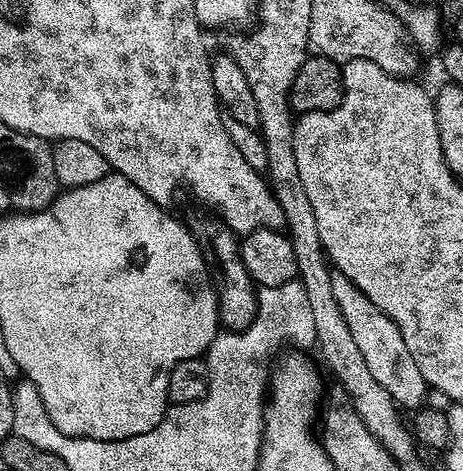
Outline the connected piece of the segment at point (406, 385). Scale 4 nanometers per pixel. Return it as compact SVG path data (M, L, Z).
M337 270L331 271L332 294L336 294L336 302L343 315L348 330L352 330L352 339L368 362L368 370L372 370L372 378L388 390L388 394L394 400L399 409L417 410L423 407L428 387L424 374L420 374L420 366L412 359L412 353L408 351L408 345L404 343L404 336L400 334L400 328L374 302L369 300L362 291L354 285L344 274Z

